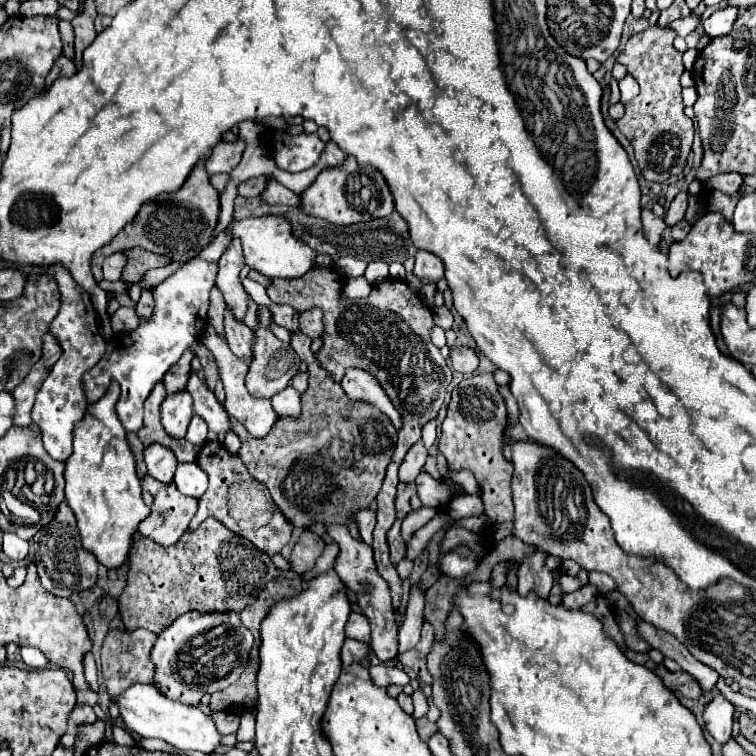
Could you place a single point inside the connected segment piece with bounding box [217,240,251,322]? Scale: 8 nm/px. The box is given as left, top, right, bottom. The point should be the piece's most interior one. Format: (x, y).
(228, 281)

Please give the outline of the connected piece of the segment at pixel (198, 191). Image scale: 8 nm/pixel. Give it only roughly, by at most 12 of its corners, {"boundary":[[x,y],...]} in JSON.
{"boundary":[[199,162],[123,232],[187,262],[211,242],[219,192]]}

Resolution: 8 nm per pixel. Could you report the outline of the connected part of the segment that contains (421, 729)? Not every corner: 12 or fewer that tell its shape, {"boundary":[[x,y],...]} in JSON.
{"boundary":[[425,718],[416,720],[421,739],[426,743],[435,732],[436,724]]}

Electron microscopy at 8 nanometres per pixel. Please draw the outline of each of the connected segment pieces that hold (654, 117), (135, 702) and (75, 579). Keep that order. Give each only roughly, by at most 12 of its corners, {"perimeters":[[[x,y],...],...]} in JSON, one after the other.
{"perimeters":[[[649,26],[617,58],[641,86],[617,126],[643,178],[685,168],[677,32]],[[133,684],[117,704],[125,726],[183,752],[221,746],[211,716]],[[67,502],[33,536],[39,578],[51,594],[97,582]]]}

